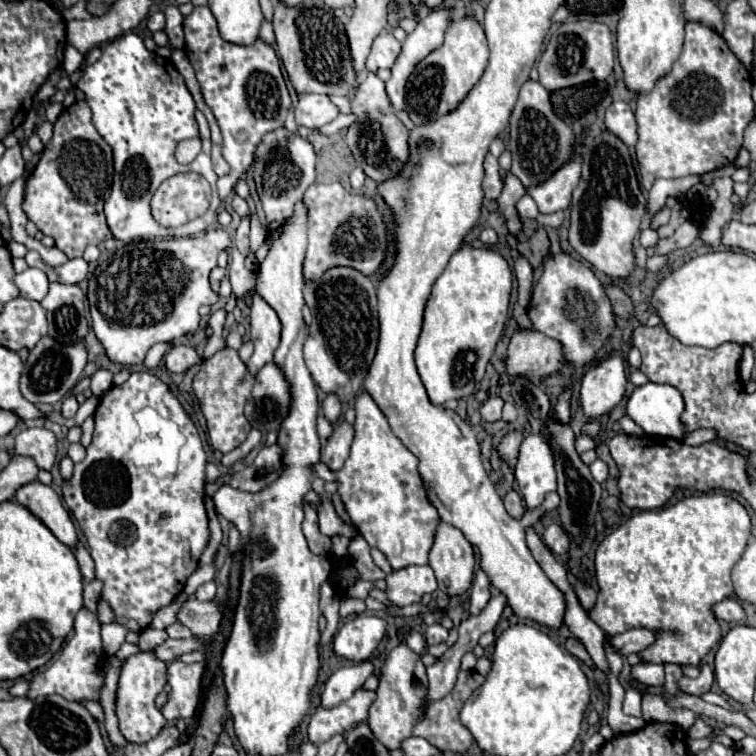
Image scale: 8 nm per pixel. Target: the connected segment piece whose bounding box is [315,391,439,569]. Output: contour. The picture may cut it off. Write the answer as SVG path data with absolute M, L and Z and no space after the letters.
M361 391L355 401L355 439L351 455L341 471L329 471L323 463L315 465L315 473L323 481L339 481L339 495L347 513L365 541L385 553L393 569L409 565L425 565L433 537L439 525L439 513L429 503L421 475L417 471L417 457L391 431L387 417L379 405Z

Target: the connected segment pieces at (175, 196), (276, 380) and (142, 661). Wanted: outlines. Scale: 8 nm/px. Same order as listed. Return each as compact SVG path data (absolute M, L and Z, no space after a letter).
M179 173L161 183L153 201L153 219L163 227L181 227L209 209L211 187L197 173Z
M267 363L255 377L253 393L245 405L245 417L261 433L275 431L289 411L289 383L275 363Z
M151 651L147 653L137 653L131 655L119 675L119 687L117 687L117 717L119 717L119 727L123 737L133 739L133 743L147 743L151 741L167 723L167 719L161 715L161 711L155 707L155 697L165 689L165 679L167 679L167 665Z

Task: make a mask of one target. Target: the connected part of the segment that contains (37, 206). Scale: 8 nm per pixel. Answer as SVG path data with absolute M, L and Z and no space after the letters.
M87 101L67 107L55 121L53 139L45 145L43 155L27 179L23 211L37 229L55 239L69 259L83 257L87 245L101 245L109 237L103 215L103 203L111 193L113 153L91 123Z

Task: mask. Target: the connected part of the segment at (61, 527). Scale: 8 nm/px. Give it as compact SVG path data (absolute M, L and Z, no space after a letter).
M33 481L29 485L23 485L17 495L15 495L15 501L19 505L23 505L25 509L29 509L37 519L41 519L41 523L63 543L67 545L71 551L75 551L77 547L77 533L75 533L75 525L69 517L69 511L63 507L59 495L39 483L39 481Z

